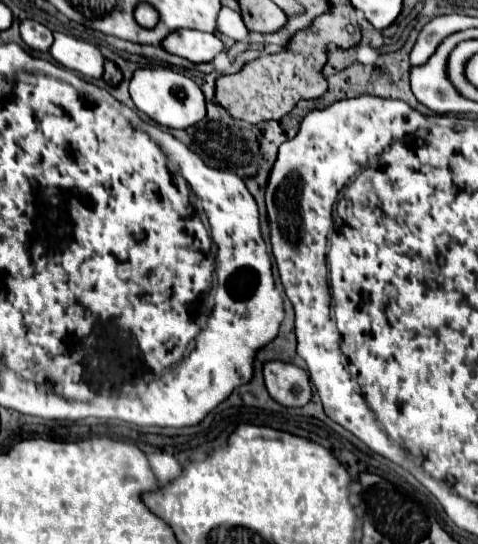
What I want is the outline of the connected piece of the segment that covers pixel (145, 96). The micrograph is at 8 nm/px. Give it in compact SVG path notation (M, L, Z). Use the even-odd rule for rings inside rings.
M137 69L133 73L129 93L139 111L169 129L187 129L205 117L205 97L199 85L171 69Z

